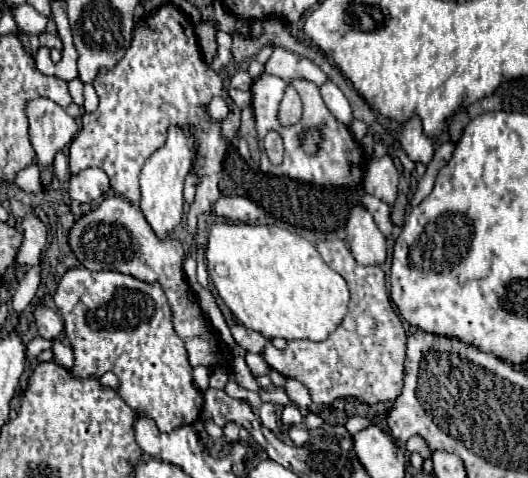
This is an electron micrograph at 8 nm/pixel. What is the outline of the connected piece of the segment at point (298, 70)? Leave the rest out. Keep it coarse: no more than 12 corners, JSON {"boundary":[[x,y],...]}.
{"boundary":[[274,48],[266,74],[286,82],[304,78],[318,86],[328,80],[314,62],[286,48]]}

